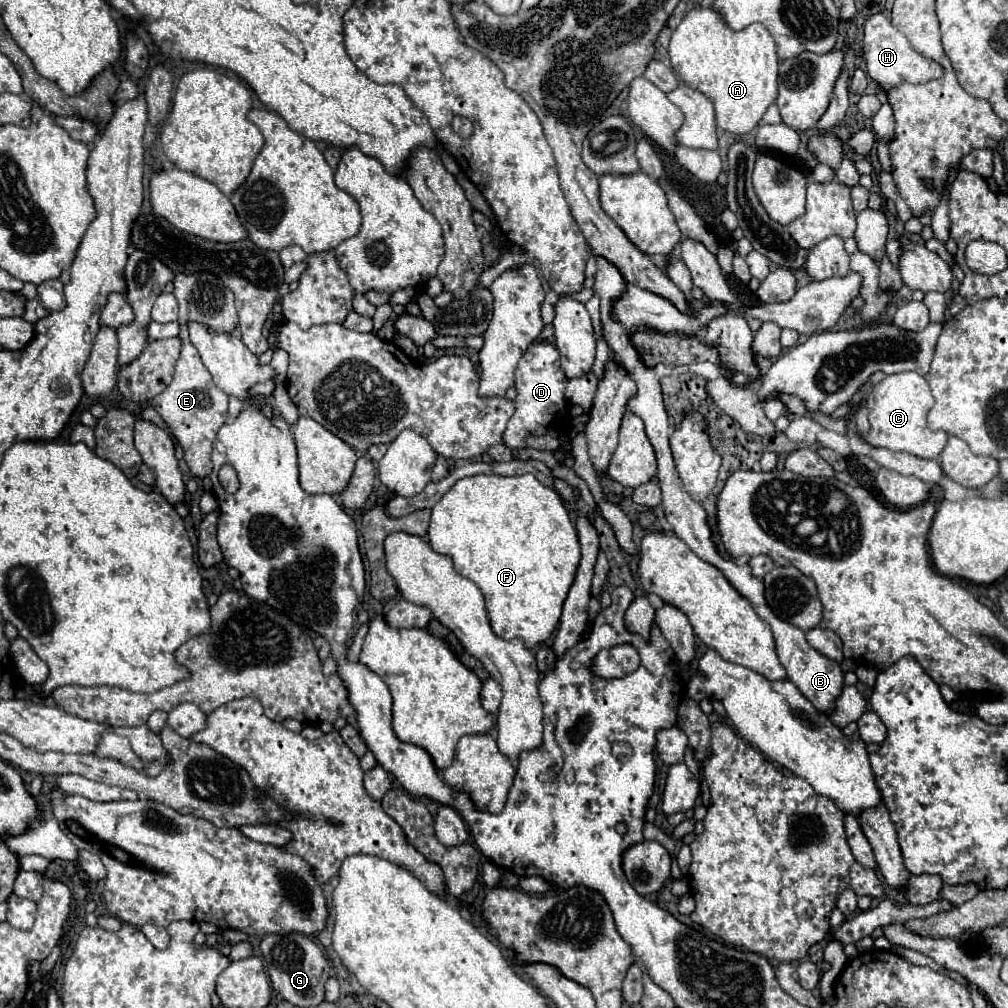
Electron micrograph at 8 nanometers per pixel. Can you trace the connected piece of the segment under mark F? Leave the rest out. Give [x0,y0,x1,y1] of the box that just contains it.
[427,474,581,648]

